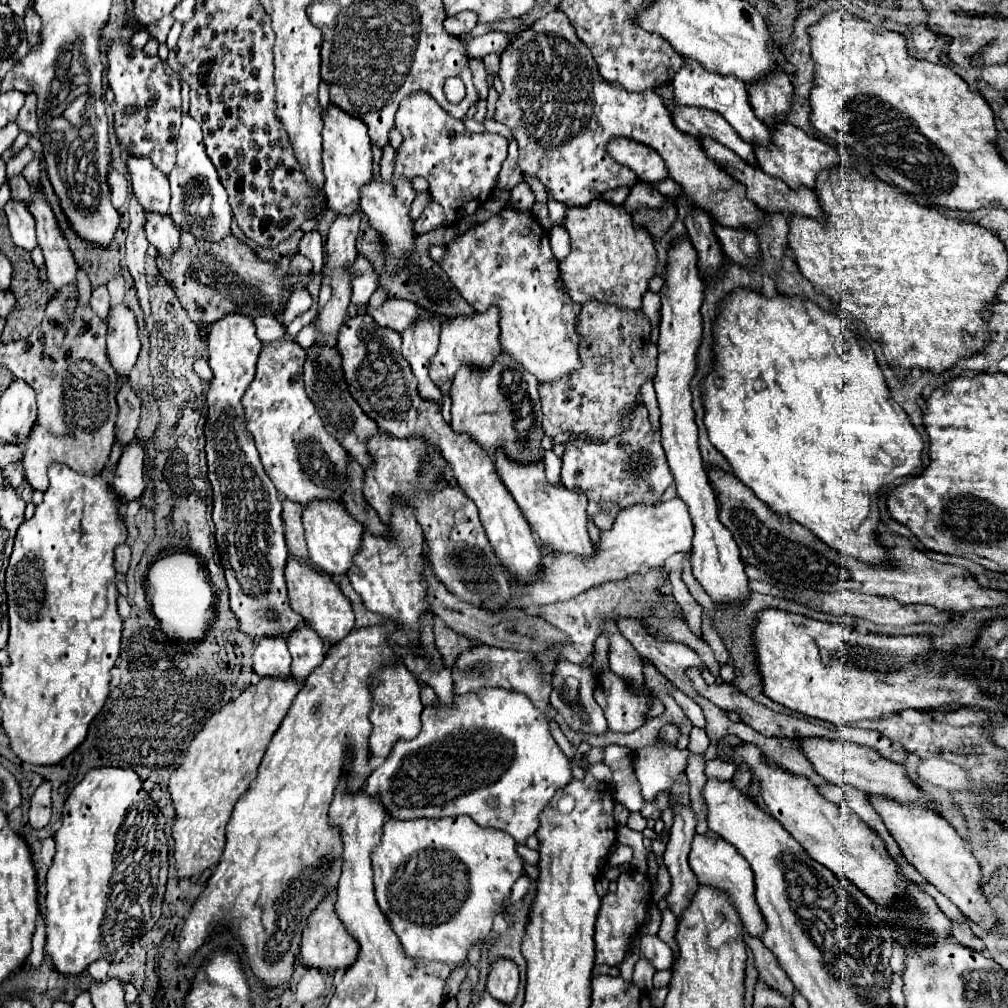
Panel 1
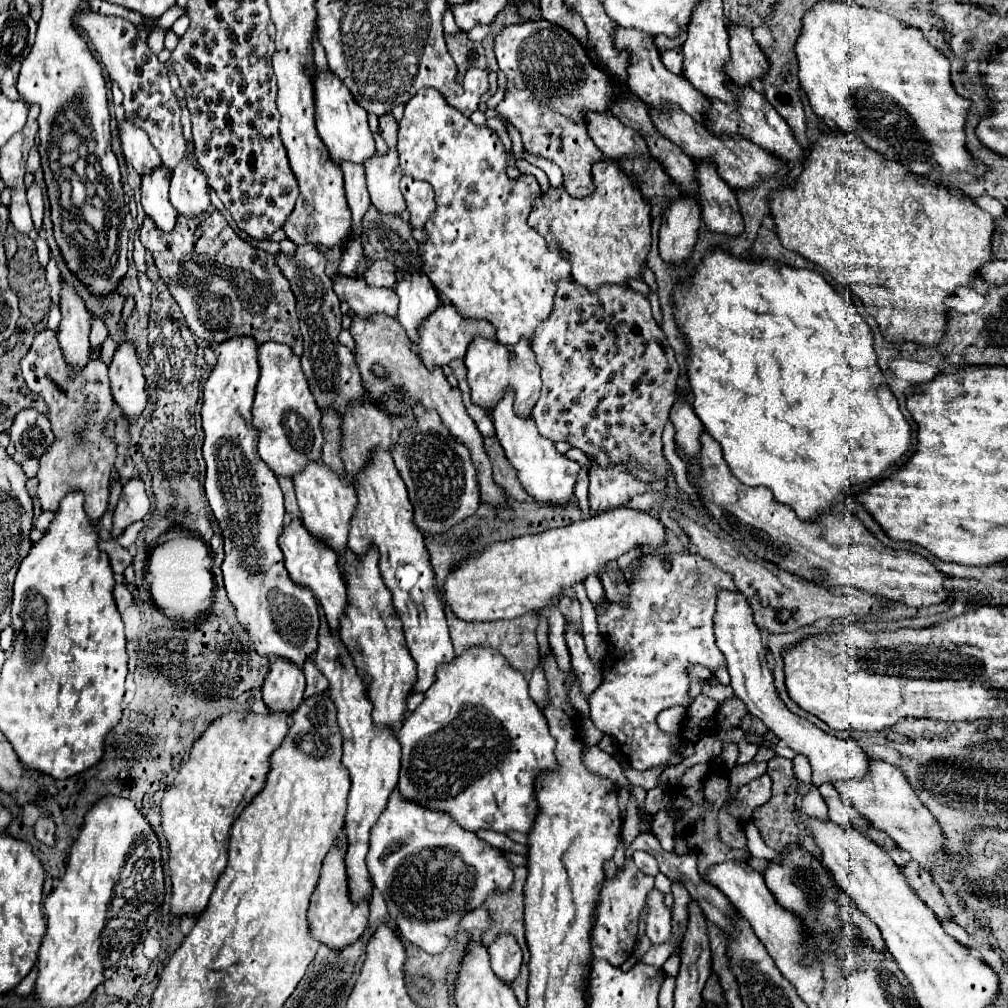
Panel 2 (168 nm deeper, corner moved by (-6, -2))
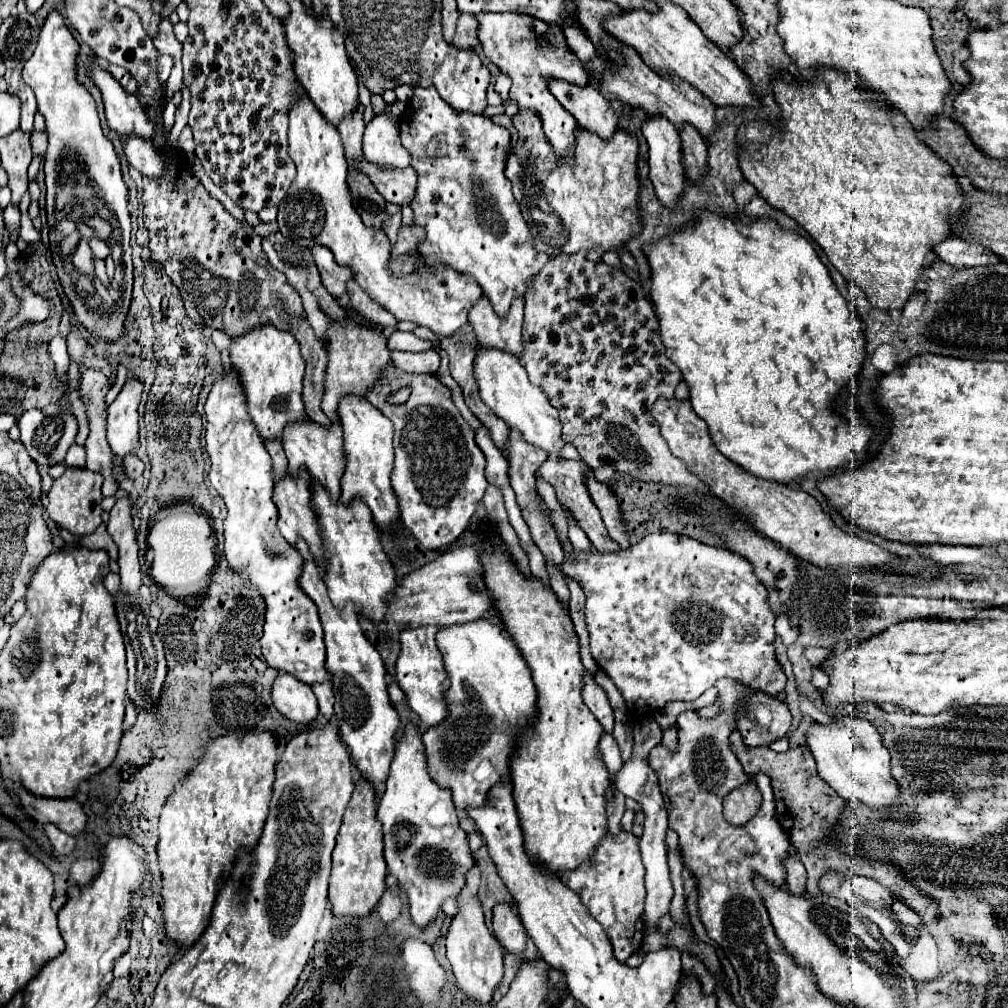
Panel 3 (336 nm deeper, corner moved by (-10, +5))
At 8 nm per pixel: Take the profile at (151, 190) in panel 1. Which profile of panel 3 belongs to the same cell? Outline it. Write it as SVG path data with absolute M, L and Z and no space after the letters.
M99 59L93 61L91 75L103 95L105 119L109 129L117 131L121 137L141 135L141 139L153 139L157 133L157 125L149 121L137 97L125 93L123 87L111 77L111 73L103 69Z

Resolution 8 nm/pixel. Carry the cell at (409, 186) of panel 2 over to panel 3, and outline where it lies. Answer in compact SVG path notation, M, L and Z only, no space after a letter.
M361 161L357 163L361 167L363 173L367 173L373 181L373 185L377 187L377 191L389 201L389 203L397 203L397 205L411 205L415 189L417 189L417 173L413 171L413 167L403 169L403 171L381 171L377 165L369 163L369 161Z

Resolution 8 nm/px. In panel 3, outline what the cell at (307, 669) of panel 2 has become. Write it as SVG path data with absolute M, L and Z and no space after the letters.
M315 683L313 685L313 693L319 701L319 711L325 719L331 719L333 717L333 691L331 691L331 683Z

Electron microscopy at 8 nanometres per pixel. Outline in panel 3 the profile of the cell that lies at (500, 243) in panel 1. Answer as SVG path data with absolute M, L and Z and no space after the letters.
M415 87L415 95L401 117L399 129L403 147L411 153L411 163L419 175L411 209L415 213L415 225L425 229L425 241L419 245L425 265L431 269L445 265L461 275L473 277L483 289L483 295L491 301L495 313L505 317L513 299L525 297L531 279L537 277L541 267L551 259L551 255L535 249L529 223L525 223L519 203L513 197L511 183L505 177L505 159L509 157L511 143L509 131L495 125L485 115L473 115L449 107L449 103L437 95L435 87Z

